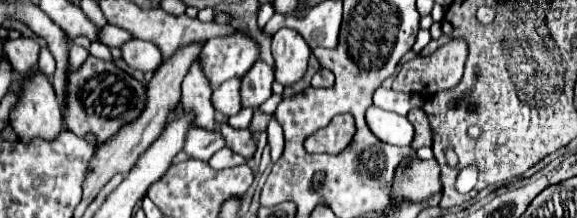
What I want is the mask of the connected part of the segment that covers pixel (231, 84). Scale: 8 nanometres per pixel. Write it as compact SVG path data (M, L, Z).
M229 79L213 91L213 107L223 115L235 115L241 111L241 79Z

